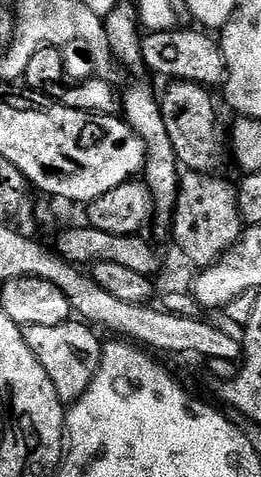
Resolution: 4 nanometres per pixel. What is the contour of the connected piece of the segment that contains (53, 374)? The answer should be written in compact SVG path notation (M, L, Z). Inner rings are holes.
M68 320L62 326L53 328L22 327L26 349L37 356L41 368L45 368L45 372L53 380L53 388L57 388L57 396L64 404L78 401L90 386L93 370L91 366L89 368L83 362L98 364L102 359L101 339L99 340L90 328L92 329L90 325L80 324L75 320ZM78 324L83 326L78 326Z

